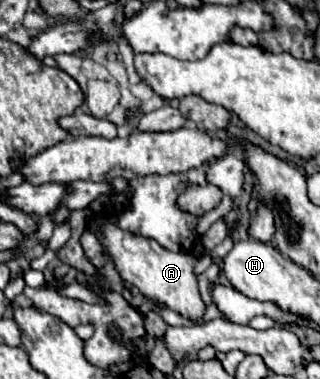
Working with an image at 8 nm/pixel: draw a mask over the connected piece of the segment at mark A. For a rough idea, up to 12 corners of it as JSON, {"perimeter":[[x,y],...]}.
{"perimeter":[[107,218],[97,236],[121,280],[185,318],[205,304],[191,258]]}

